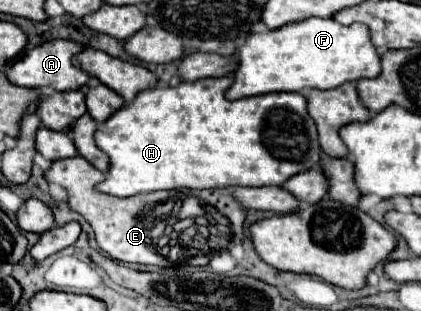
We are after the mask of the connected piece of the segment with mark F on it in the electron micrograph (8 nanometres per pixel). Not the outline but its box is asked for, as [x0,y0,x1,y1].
[226,18,382,100]

